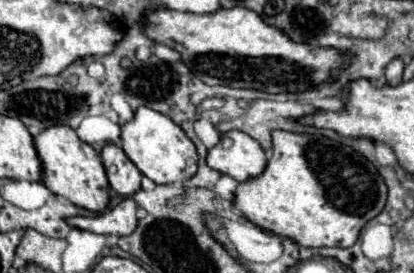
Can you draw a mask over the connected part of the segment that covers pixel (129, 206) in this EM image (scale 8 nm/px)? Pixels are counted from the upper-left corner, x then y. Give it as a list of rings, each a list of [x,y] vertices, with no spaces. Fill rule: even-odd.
[[[126,197],[114,209],[94,217],[70,217],[70,227],[102,233],[102,235],[130,235],[136,229],[136,203]]]

